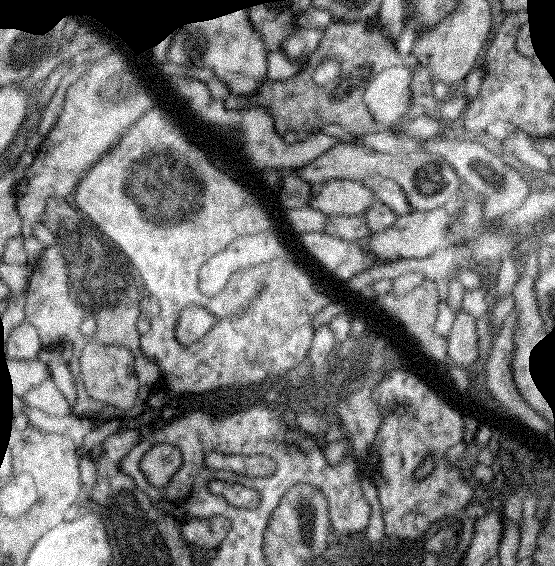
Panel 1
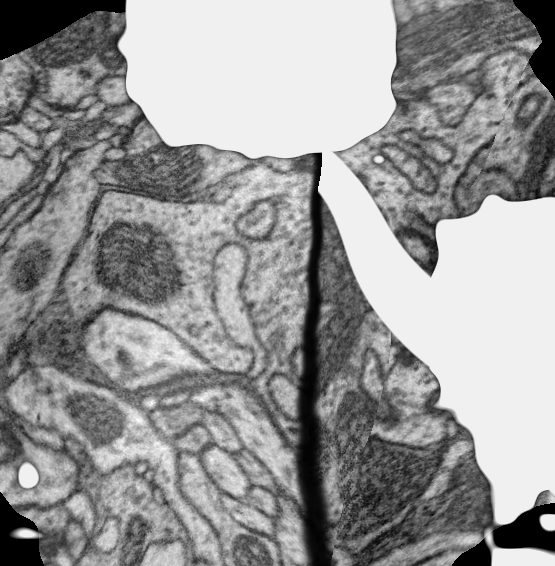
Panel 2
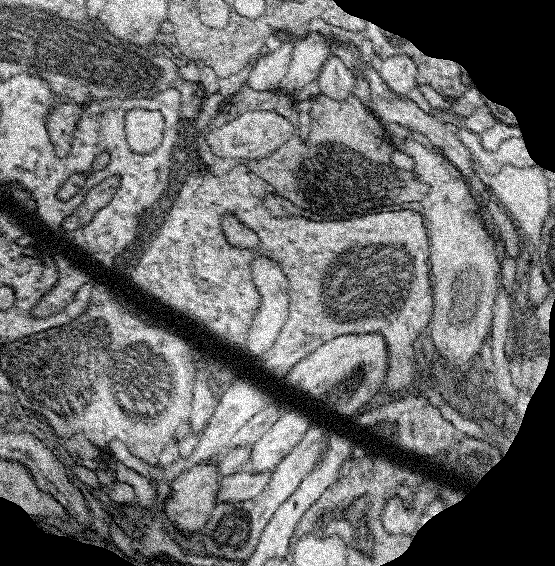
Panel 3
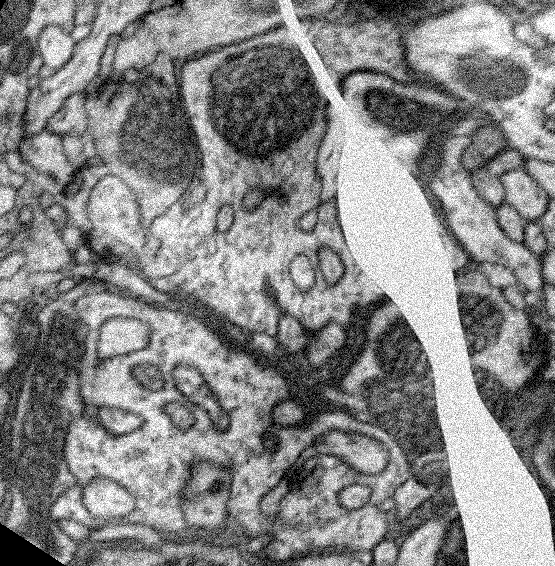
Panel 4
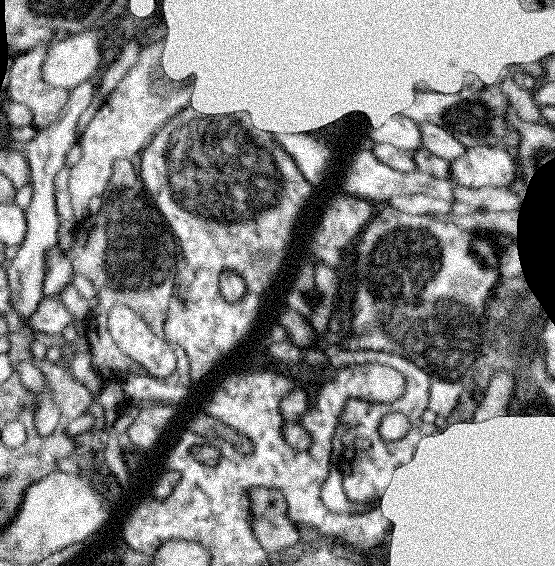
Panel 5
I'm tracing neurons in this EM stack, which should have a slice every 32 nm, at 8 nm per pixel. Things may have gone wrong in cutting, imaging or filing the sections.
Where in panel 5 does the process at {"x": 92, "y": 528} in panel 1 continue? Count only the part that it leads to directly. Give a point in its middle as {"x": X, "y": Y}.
{"x": 61, "y": 510}

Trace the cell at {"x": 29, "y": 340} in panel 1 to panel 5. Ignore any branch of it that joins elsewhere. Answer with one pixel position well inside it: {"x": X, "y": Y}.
{"x": 60, "y": 272}

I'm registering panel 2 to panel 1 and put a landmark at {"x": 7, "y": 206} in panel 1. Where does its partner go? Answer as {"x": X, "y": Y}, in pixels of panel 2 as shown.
{"x": 72, "y": 145}

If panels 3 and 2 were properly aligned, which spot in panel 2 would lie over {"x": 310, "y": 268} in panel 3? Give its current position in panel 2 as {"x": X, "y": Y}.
{"x": 192, "y": 253}

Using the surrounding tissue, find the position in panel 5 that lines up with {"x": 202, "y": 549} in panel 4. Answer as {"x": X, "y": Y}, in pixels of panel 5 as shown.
{"x": 293, "y": 565}

